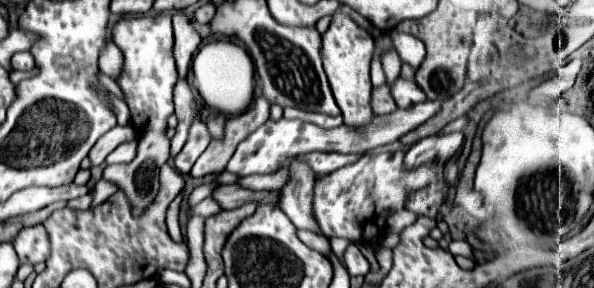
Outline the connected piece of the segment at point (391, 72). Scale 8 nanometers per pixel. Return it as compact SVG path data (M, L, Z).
M383 53L383 57L381 57L381 63L383 63L383 71L385 71L387 85L391 85L391 83L393 83L393 81L399 77L401 63L391 63L391 53Z

